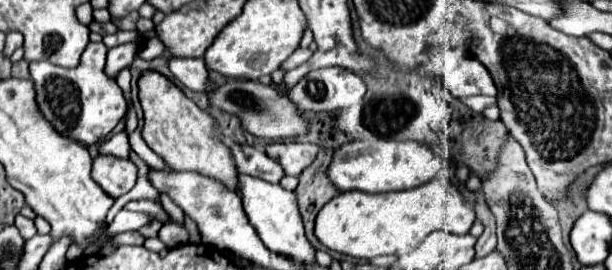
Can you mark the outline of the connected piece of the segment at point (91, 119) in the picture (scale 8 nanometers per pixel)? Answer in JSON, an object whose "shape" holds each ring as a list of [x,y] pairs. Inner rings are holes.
{"shape":[[[90,42],[76,70],[52,66],[48,60],[30,64],[30,76],[34,80],[36,100],[42,116],[46,116],[54,130],[58,130],[62,136],[68,136],[80,142],[82,146],[92,146],[104,140],[114,130],[114,126],[126,116],[128,106],[124,94],[116,80],[104,72],[106,52],[108,50],[102,42]]]}

